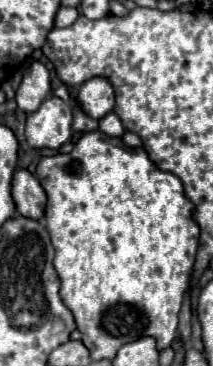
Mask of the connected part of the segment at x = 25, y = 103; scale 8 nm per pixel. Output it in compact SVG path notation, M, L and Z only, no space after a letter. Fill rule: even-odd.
M34 62L24 78L22 78L22 84L20 88L16 90L16 104L20 110L24 112L36 112L36 108L40 108L40 104L50 96L52 88L50 88L50 76L48 76L48 70L44 64L40 62Z

